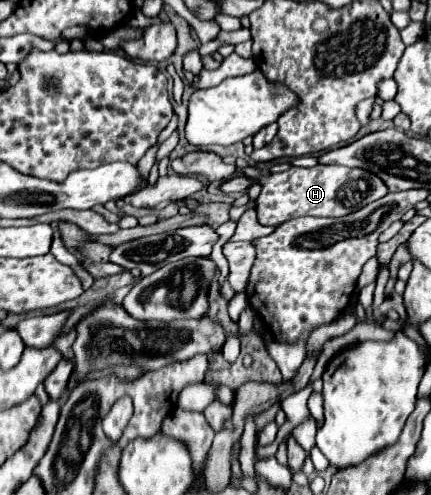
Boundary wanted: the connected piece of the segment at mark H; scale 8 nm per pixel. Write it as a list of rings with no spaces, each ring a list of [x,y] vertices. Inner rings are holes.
[[[316,165],[316,167],[292,167],[284,173],[276,173],[270,177],[260,177],[262,193],[258,197],[258,221],[262,225],[278,227],[280,223],[312,215],[312,217],[342,217],[362,209],[364,205],[378,201],[388,193],[384,181],[366,169],[348,169],[342,165]]]

